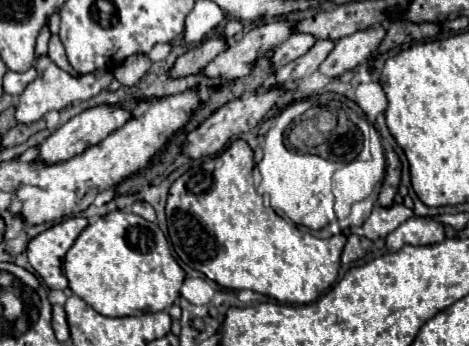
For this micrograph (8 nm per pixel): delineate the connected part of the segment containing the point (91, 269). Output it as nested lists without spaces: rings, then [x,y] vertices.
[[[122,210],[108,212],[84,228],[64,258],[64,274],[70,280],[72,292],[102,316],[140,316],[146,312],[168,310],[180,298],[180,286],[186,276],[172,256],[158,224]]]

